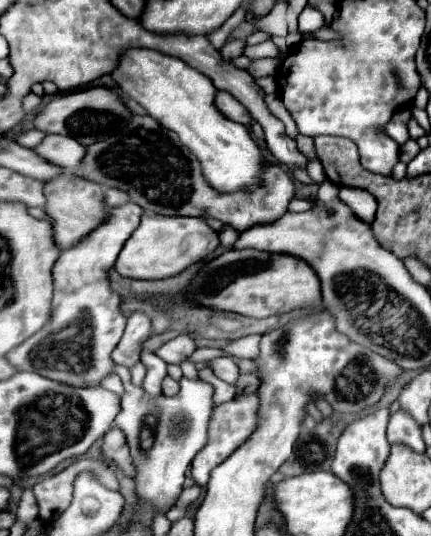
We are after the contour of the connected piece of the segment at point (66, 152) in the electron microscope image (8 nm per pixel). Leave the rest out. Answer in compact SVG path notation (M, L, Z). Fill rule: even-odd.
M45 135L45 139L33 147L33 151L47 159L47 163L57 163L61 169L73 169L81 159L85 147L79 145L73 137L65 135Z

